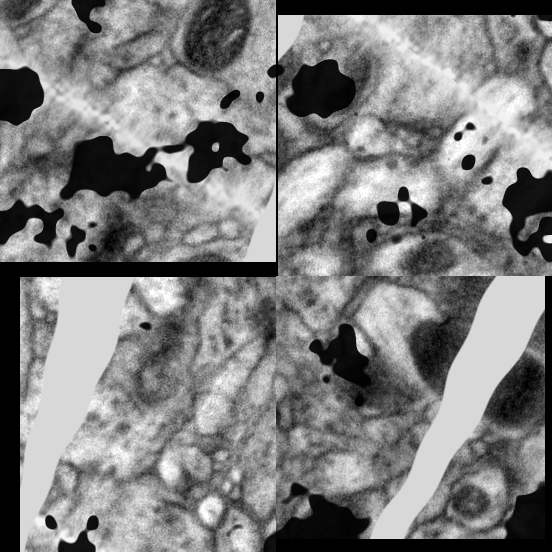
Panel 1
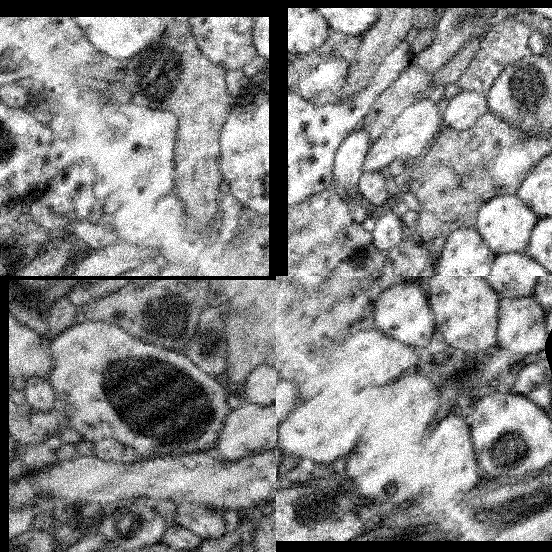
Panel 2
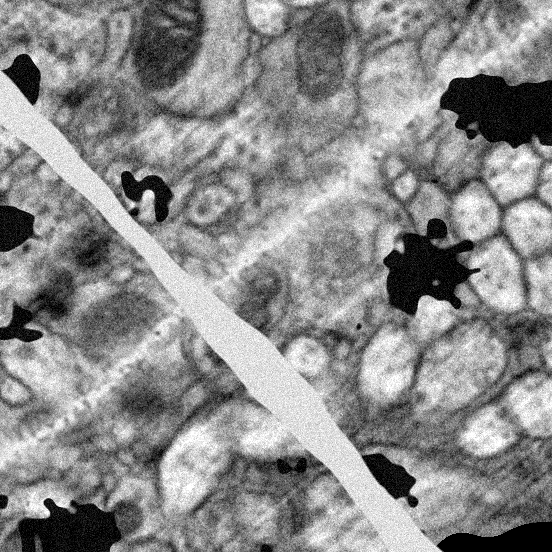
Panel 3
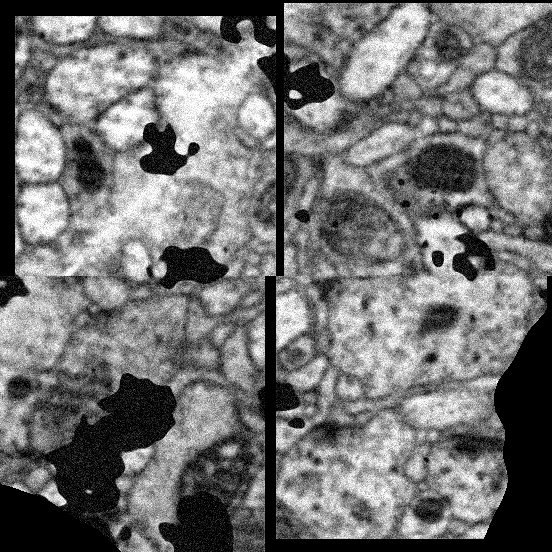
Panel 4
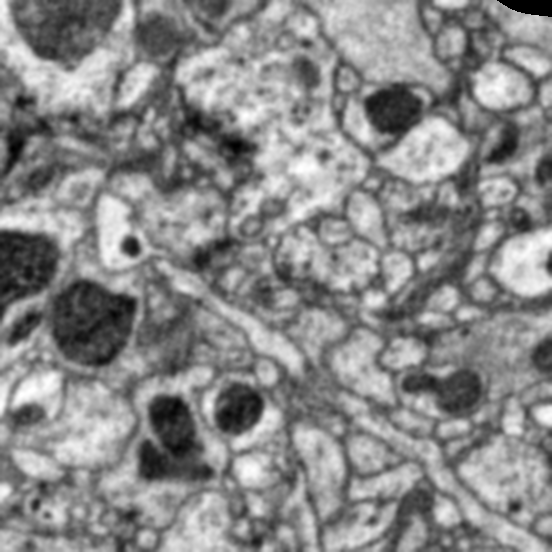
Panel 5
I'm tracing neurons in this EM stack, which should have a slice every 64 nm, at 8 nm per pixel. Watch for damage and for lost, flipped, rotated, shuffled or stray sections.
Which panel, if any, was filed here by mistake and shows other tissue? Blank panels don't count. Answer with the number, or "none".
5

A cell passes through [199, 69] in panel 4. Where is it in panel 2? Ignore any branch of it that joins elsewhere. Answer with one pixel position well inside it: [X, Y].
[369, 358]

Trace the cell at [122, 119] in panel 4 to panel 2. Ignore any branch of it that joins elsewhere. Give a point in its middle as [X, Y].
[403, 312]

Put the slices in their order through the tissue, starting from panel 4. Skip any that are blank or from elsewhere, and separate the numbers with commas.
4, 3, 1, 2

